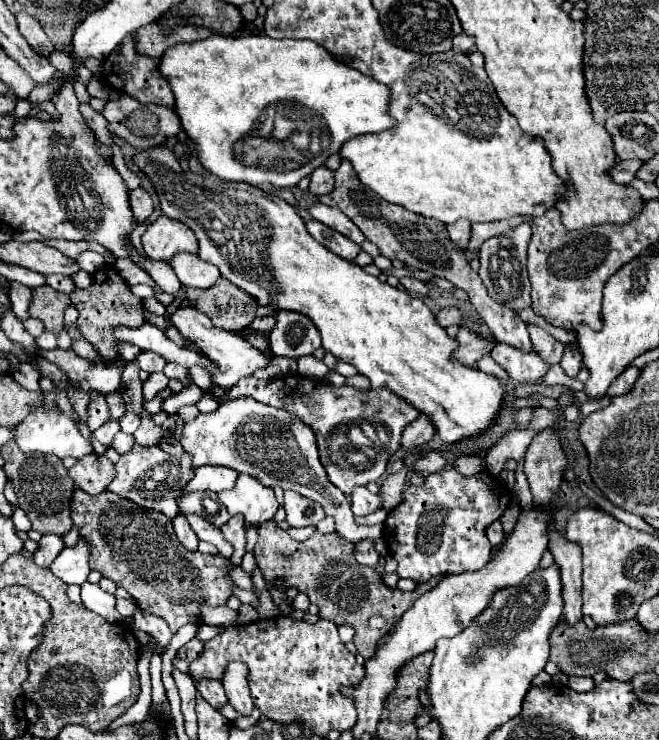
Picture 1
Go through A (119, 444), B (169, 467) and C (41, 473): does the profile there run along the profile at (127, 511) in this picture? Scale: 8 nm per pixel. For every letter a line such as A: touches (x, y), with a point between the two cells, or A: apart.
A: apart
B: touches (138, 504)
C: touches (70, 507)

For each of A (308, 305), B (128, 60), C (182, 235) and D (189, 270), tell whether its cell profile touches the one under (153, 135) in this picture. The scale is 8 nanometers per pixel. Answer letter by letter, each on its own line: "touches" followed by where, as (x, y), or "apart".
A: touches (151, 148)
B: touches (150, 102)
C: apart
D: apart

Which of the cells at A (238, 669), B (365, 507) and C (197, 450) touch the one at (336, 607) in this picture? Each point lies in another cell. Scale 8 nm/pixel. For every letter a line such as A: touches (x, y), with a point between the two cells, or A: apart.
A: apart
B: apart
C: touches (344, 537)

